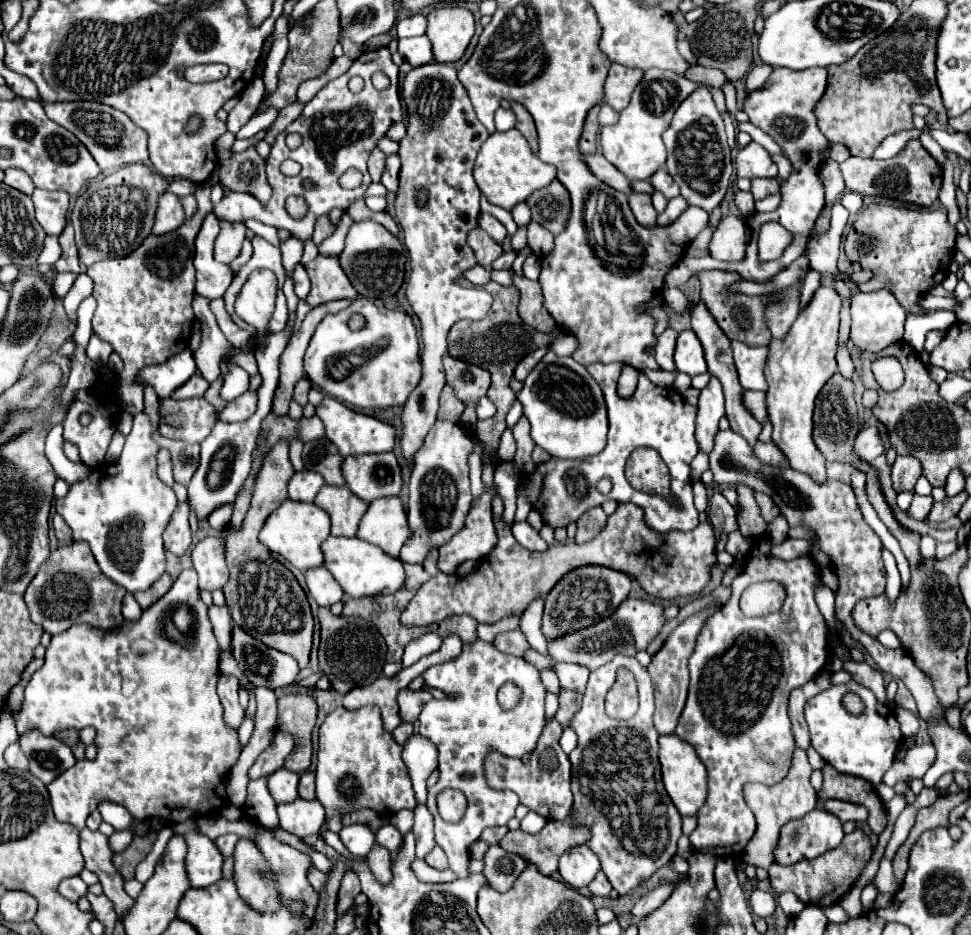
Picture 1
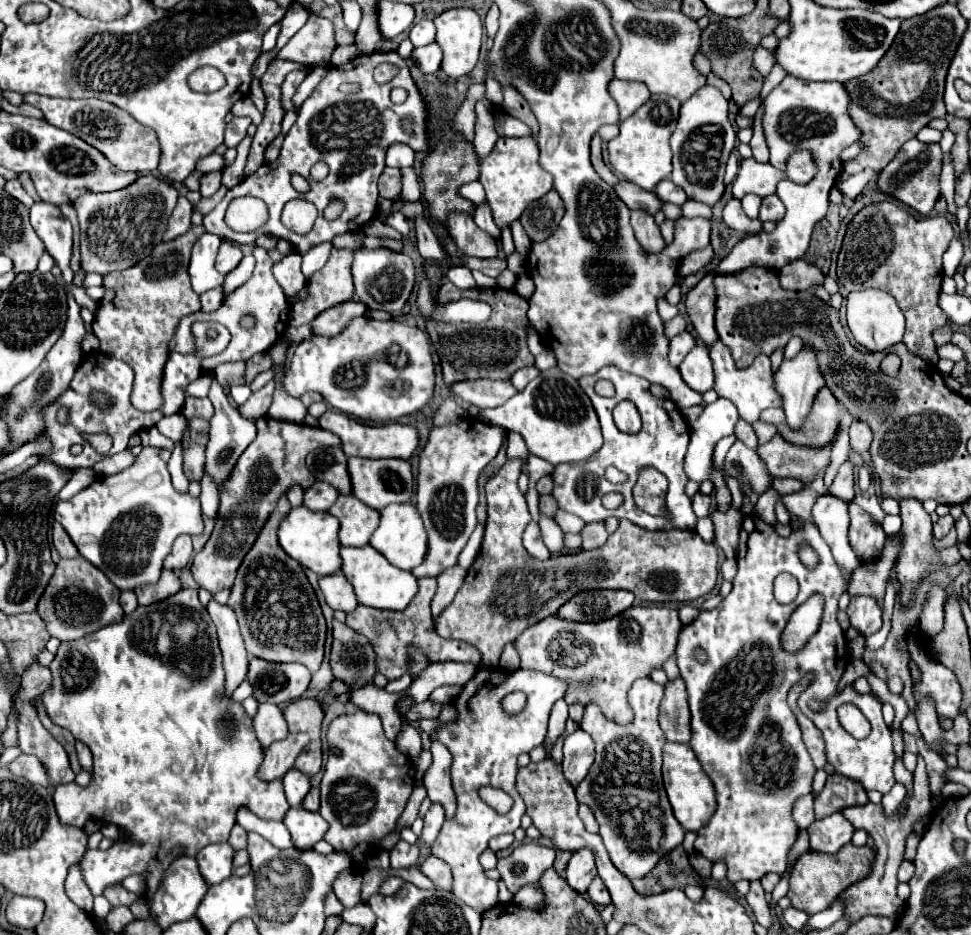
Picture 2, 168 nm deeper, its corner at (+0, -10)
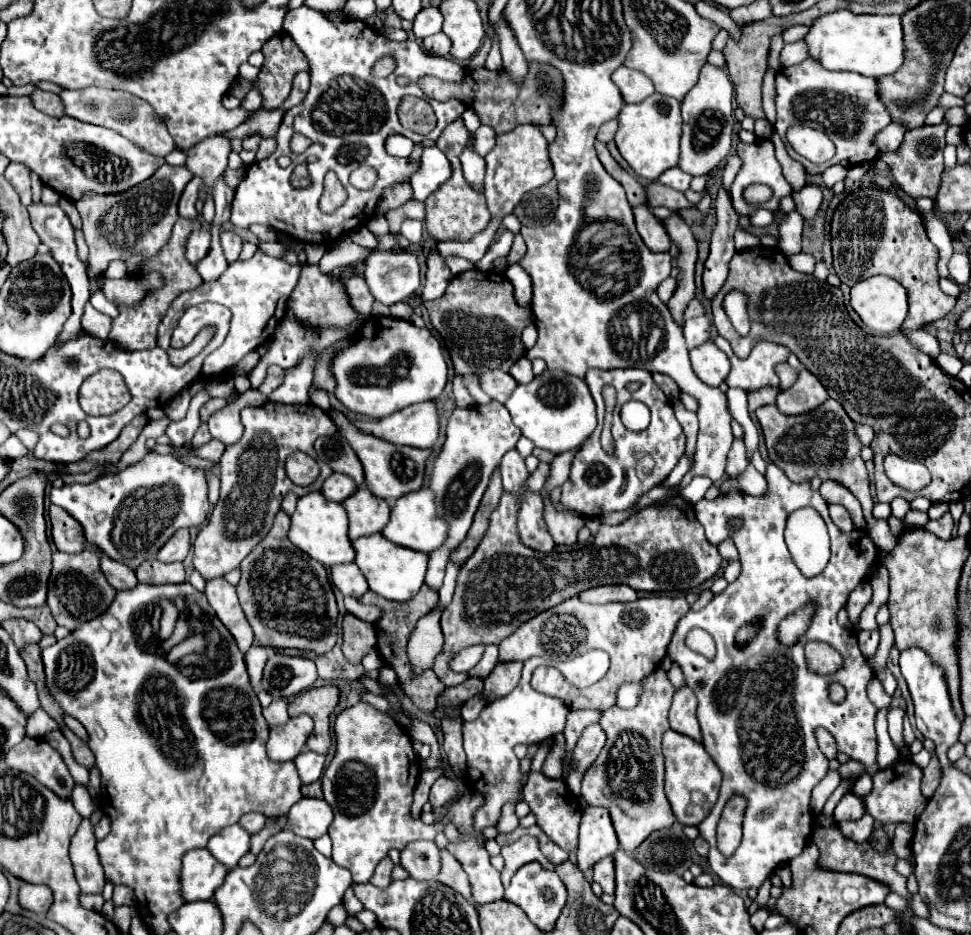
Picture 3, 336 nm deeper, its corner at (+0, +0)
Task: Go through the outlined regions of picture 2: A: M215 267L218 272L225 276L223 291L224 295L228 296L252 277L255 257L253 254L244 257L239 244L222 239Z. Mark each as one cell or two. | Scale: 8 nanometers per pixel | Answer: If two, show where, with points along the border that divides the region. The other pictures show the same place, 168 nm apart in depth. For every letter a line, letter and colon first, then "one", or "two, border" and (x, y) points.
A: two, border (243, 256), (237, 266), (224, 275)

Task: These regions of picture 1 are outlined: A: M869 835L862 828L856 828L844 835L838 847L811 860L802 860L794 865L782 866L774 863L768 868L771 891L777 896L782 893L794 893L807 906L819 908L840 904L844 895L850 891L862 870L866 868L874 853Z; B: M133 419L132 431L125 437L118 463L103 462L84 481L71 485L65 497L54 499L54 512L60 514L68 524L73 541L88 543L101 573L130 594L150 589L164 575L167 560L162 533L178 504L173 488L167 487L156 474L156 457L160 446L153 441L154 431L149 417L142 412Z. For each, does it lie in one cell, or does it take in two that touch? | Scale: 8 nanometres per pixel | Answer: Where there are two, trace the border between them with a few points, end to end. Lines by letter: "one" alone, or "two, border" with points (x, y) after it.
A: one
B: one

